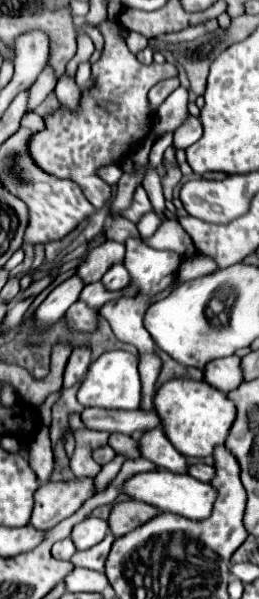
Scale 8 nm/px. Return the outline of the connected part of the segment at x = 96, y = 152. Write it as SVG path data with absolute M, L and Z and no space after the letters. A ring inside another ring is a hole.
M103 20L97 26L105 38L105 48L101 58L93 64L95 86L83 92L81 108L77 114L61 106L55 114L45 118L45 130L33 136L29 146L33 160L45 172L53 176L81 176L81 190L85 198L103 208L111 198L111 186L97 176L97 168L103 164L121 162L127 152L149 132L149 106L147 92L161 80L179 74L177 66L171 62L163 64L141 64L135 54L129 52L127 44L121 40L117 24L113 20Z

